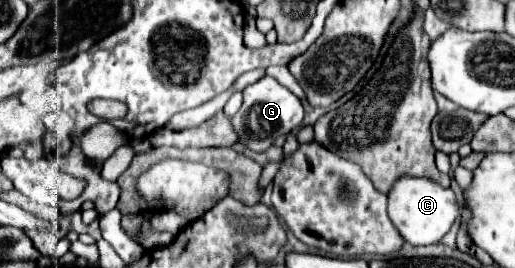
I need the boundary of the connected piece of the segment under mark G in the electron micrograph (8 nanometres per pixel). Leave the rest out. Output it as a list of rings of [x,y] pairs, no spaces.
[[[264,76],[258,82],[244,88],[244,104],[238,110],[238,114],[232,118],[234,130],[240,134],[240,140],[246,142],[246,146],[254,152],[262,152],[272,146],[272,140],[280,134],[290,134],[292,130],[302,126],[304,108],[302,102],[284,88],[276,78]]]

